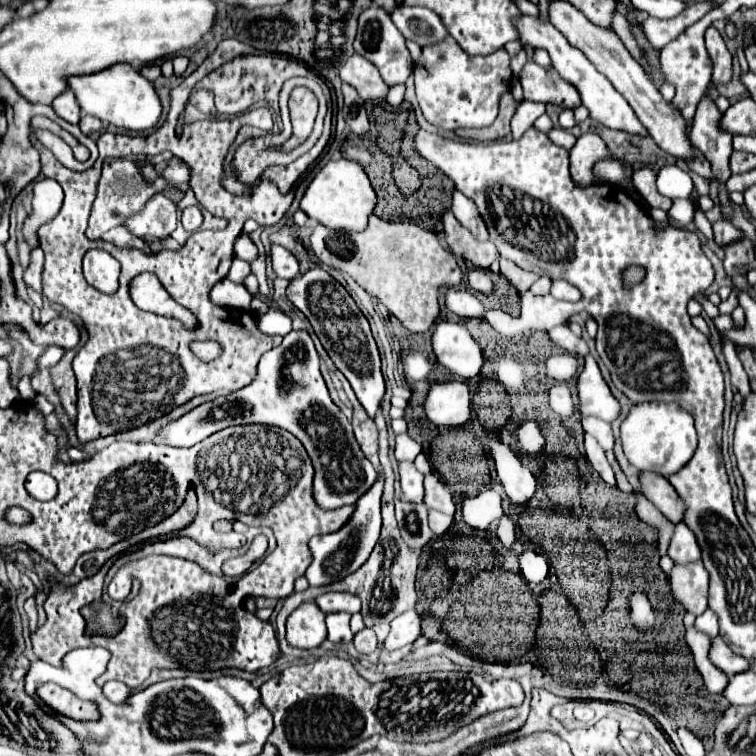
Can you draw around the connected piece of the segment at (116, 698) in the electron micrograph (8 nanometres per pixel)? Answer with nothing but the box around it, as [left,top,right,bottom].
[103,680,131,704]

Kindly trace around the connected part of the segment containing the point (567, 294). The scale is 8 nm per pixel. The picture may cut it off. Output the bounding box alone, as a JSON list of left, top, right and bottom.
[551,280,581,302]

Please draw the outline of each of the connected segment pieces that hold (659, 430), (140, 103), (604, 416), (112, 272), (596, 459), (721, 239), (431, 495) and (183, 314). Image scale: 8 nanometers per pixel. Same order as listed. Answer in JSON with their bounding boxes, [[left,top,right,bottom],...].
[[621,402,697,478],[67,64,163,132],[577,354,619,422],[83,250,119,294],[585,434,615,484],[713,220,745,248],[425,474,455,516],[129,272,199,330]]

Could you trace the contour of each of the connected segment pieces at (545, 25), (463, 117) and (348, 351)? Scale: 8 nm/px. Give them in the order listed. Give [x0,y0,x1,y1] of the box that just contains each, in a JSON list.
[[519,16,647,134],[413,36,512,130],[287,268,385,418]]

